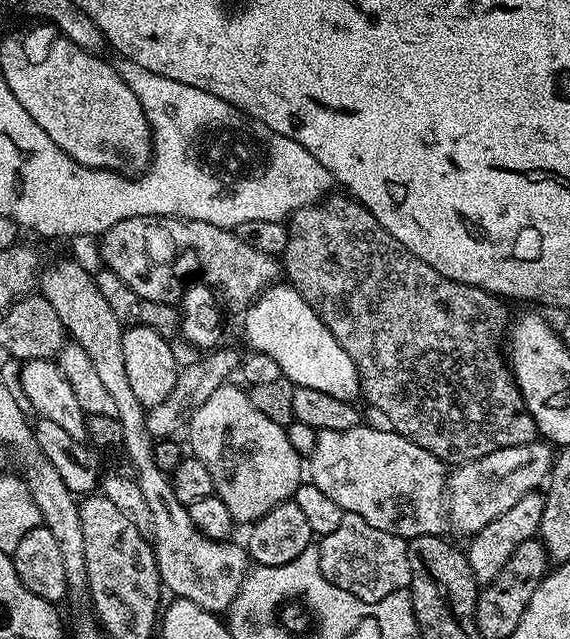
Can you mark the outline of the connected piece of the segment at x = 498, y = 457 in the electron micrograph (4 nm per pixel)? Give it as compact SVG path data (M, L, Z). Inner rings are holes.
M533 442L510 446L506 450L494 450L494 454L486 458L459 465L453 471L456 473L453 476L451 473L446 480L446 515L451 527L467 534L480 532L482 526L506 514L518 498L537 491L547 481L553 459L553 449L547 443Z

